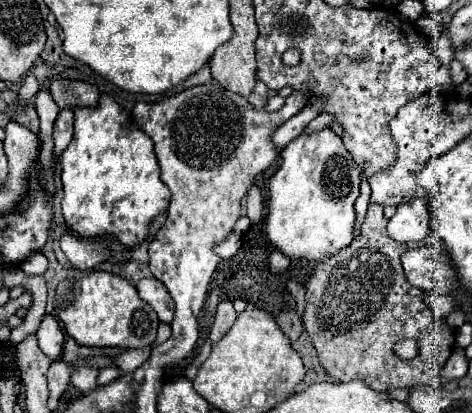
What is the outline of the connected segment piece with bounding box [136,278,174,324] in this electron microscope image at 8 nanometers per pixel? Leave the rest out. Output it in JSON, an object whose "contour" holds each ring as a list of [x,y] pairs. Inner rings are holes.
{"contour":[[[144,278],[136,284],[136,290],[138,290],[140,298],[156,310],[156,314],[162,322],[166,322],[166,324],[172,322],[172,318],[174,318],[174,300],[170,298],[168,290],[164,288],[164,284],[160,280]]]}

